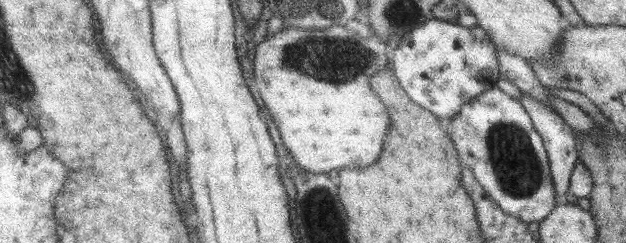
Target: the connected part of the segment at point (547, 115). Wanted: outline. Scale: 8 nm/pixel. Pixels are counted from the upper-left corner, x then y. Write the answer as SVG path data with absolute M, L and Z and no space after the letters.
M523 94L518 97L520 104L527 110L529 118L532 119L533 127L539 133L547 158L548 166L550 169L550 177L553 183L553 189L558 202L562 201L563 196L569 189L569 177L573 166L579 162L577 151L579 145L577 140L573 137L573 131L566 125L565 122L560 120L559 115L555 113L549 106L542 104L538 99L530 95Z

